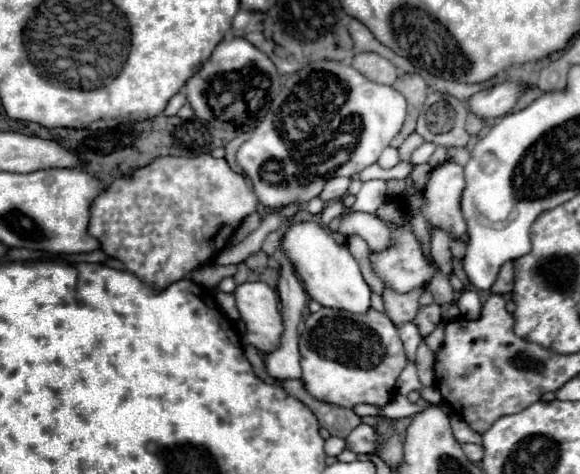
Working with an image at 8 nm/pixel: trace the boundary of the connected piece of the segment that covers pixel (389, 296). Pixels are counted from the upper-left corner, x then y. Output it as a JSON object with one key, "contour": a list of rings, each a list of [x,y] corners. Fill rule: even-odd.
{"contour":[[[427,284],[425,286],[419,286],[407,294],[399,294],[395,292],[393,288],[385,286],[381,298],[383,298],[383,304],[385,304],[385,314],[391,318],[391,322],[399,328],[407,322],[411,322],[419,310],[419,296],[425,292]]]}

